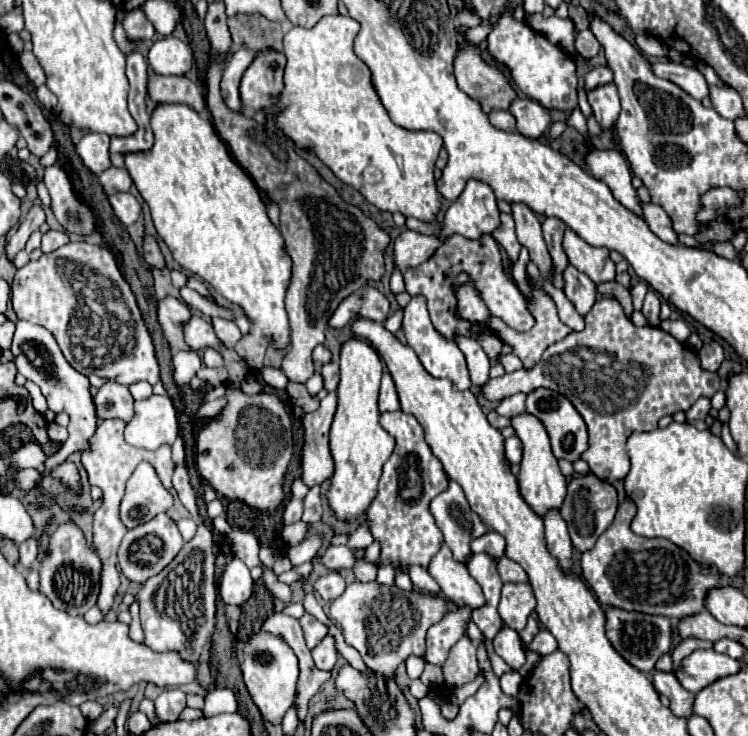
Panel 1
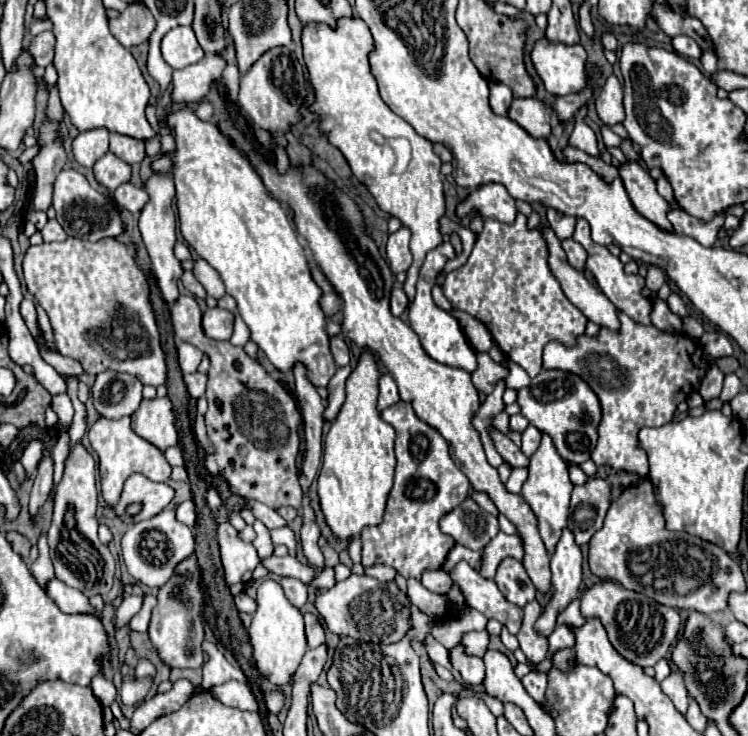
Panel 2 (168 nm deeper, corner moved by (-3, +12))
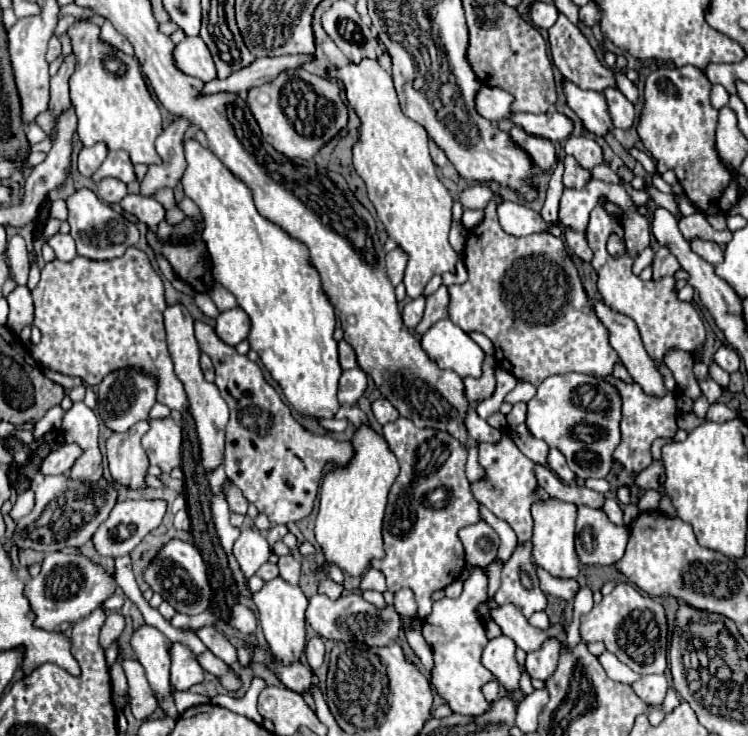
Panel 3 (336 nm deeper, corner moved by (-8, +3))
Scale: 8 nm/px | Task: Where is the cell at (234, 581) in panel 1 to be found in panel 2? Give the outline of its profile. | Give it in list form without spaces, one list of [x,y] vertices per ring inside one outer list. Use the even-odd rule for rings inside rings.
[[[230,522],[218,526],[218,543],[228,586],[248,582],[252,578],[254,568],[260,564],[254,546],[242,542],[238,538],[238,530],[234,530]]]

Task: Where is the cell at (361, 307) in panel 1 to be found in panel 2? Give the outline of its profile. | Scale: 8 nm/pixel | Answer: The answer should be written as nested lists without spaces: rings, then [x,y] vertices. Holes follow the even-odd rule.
[[[394,286],[392,288],[392,296],[390,296],[390,312],[394,316],[400,316],[406,310],[406,306],[408,306],[408,300],[406,300],[404,290],[398,288],[398,286]]]

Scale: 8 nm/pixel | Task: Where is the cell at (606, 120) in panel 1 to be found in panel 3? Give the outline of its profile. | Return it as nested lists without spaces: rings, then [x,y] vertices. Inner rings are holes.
[[[607,89],[605,97],[607,97],[607,103],[609,103],[609,113],[611,113],[613,125],[617,129],[629,129],[635,121],[635,107],[617,89]]]

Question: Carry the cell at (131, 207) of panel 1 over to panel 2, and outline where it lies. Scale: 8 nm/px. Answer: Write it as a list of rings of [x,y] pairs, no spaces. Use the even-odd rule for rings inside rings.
[[[130,182],[118,186],[116,192],[114,192],[114,198],[116,198],[119,207],[132,213],[141,212],[144,204],[146,204],[146,200],[148,200],[146,190],[144,188],[138,188],[138,186],[130,184]]]

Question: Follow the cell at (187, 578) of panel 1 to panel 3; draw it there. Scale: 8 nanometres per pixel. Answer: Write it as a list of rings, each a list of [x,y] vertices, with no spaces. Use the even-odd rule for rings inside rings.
[[[181,643],[171,645],[171,685],[175,691],[189,691],[203,681],[203,669],[195,665],[195,655]]]

